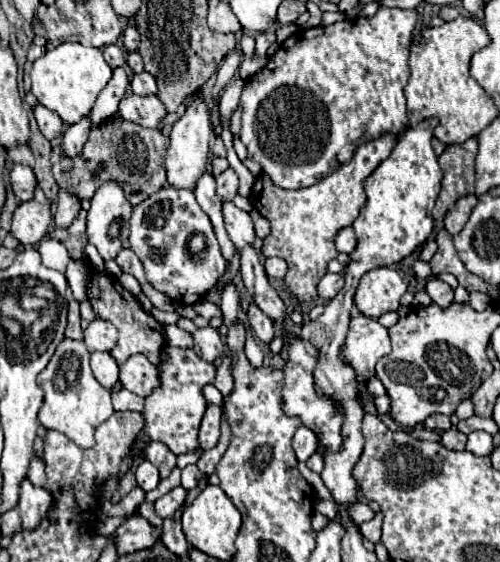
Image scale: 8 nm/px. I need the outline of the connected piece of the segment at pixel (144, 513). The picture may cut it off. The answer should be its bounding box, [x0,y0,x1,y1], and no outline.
[137,501,161,527]

